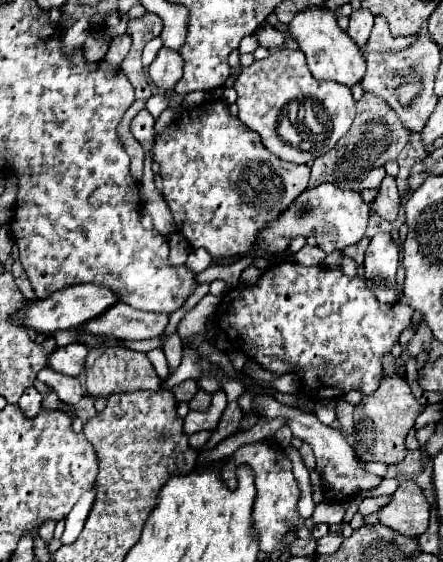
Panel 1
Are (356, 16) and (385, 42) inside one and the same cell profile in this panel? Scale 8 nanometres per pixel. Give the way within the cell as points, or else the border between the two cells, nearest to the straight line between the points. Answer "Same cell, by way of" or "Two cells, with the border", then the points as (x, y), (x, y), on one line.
Two cells, with the border (364, 50), (367, 41), (371, 36), (376, 16)

